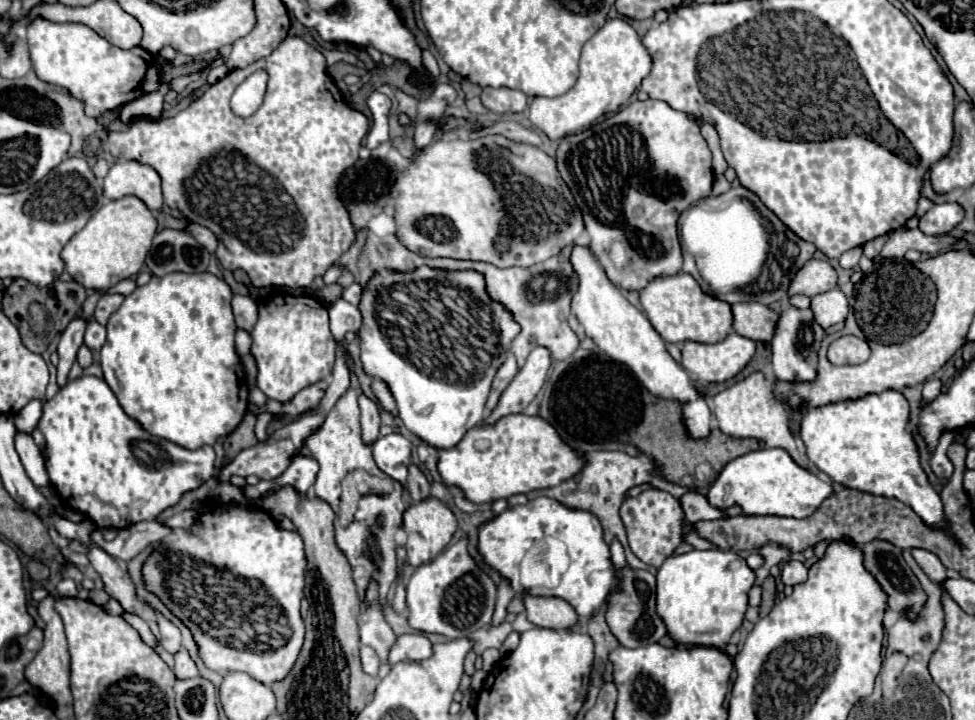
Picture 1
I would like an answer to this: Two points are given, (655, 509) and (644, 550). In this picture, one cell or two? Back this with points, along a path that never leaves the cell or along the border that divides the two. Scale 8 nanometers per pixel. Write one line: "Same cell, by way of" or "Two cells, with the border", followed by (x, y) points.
Same cell, by way of (648, 515), (645, 538)

